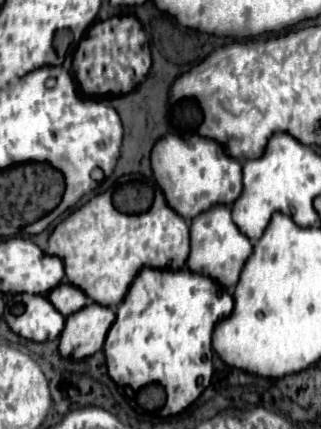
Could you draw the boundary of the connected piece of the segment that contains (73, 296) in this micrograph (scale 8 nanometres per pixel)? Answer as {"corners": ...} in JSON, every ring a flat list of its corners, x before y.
{"corners":[[62,283,62,285,54,287,48,293,48,299,64,317,80,311,88,303,88,297,78,287,74,287,70,283]]}

